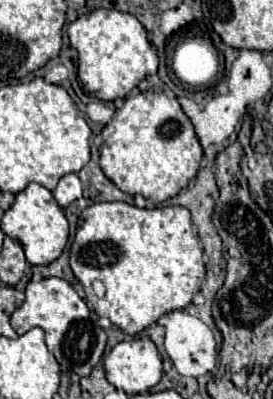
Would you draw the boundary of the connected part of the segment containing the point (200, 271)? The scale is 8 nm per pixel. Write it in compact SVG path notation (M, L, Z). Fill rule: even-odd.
M99 202L87 206L79 216L79 226L69 252L69 266L85 290L87 304L91 304L99 316L107 316L129 337L155 324L157 318L161 318L163 314L183 310L199 292L201 282L205 280L203 250L193 230L191 214L183 206L167 206L153 210L137 208L127 202ZM93 280L103 280L103 284L107 286L103 298L97 298L93 294Z

